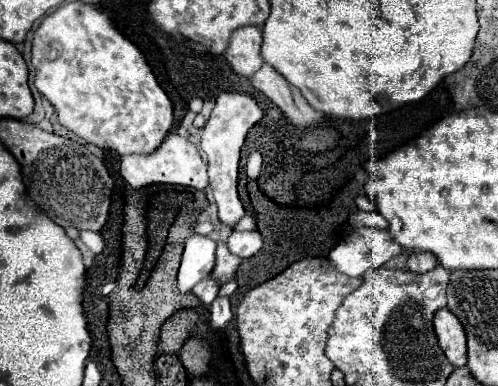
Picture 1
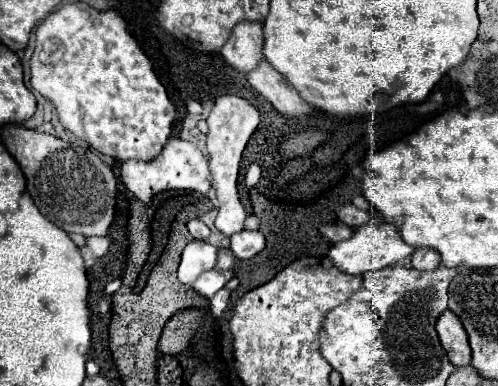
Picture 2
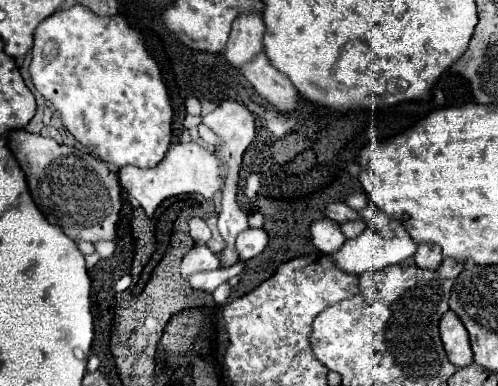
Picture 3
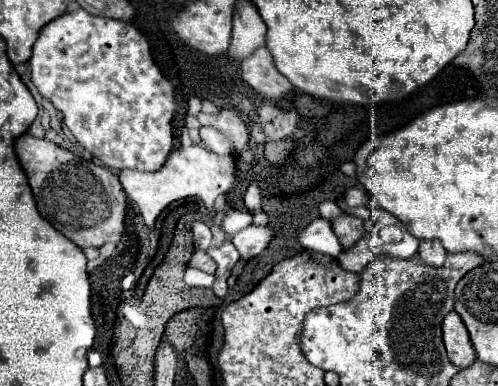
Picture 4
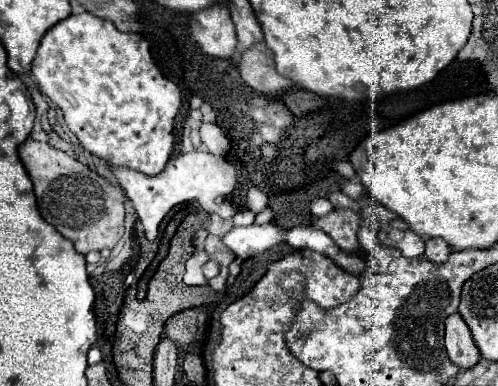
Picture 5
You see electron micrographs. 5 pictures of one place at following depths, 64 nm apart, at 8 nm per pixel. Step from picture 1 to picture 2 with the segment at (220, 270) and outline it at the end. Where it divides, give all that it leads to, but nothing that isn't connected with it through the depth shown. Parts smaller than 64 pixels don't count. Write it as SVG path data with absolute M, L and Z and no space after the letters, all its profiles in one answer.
M228 248L218 250L218 266L216 266L216 270L228 270L228 268L234 268L236 262L238 262L238 260L232 256L232 252L230 252Z

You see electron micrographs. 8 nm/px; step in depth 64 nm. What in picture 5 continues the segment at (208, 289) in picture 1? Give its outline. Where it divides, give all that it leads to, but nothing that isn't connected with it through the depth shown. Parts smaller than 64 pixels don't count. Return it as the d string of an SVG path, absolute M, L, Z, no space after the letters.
M204 252L192 254L192 256L186 260L184 284L188 284L188 286L202 286L202 284L206 284L204 274L202 274L202 264L204 264L206 260L208 260L208 254L204 254Z

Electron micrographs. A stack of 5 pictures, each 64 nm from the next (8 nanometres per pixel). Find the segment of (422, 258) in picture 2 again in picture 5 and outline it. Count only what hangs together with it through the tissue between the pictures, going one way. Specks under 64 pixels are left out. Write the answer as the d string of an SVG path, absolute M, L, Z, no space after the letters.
M430 238L426 242L426 252L424 252L424 258L432 260L432 262L444 262L448 260L448 256L452 254L452 248L446 244L444 238Z

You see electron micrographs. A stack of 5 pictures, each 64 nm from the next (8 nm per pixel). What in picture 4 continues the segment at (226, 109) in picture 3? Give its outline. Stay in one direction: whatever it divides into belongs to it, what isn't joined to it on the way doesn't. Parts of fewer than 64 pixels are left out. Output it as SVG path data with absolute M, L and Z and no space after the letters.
M222 110L218 116L208 116L208 114L200 112L196 118L198 118L198 122L202 126L214 126L216 130L220 130L228 138L232 138L234 140L234 152L240 152L246 146L246 142L248 142L248 128L242 122L238 112Z

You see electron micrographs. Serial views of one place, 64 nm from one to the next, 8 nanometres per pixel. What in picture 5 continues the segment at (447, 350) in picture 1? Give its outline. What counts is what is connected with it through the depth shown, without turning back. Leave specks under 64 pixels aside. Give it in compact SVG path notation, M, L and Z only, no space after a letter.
M452 314L446 320L446 350L450 360L462 370L478 364L480 360L480 350L474 344L470 328L460 314Z

